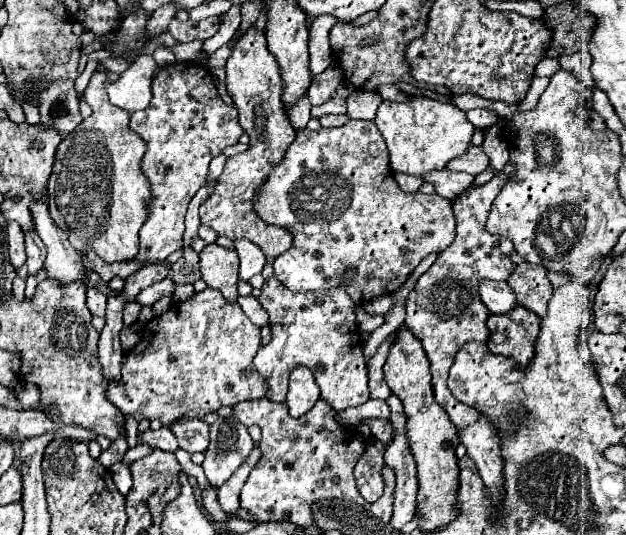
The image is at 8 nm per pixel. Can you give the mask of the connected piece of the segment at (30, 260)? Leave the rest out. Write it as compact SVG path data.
M27 231L25 233L25 251L27 251L27 267L29 273L37 273L45 261L45 245L37 237L37 231Z

